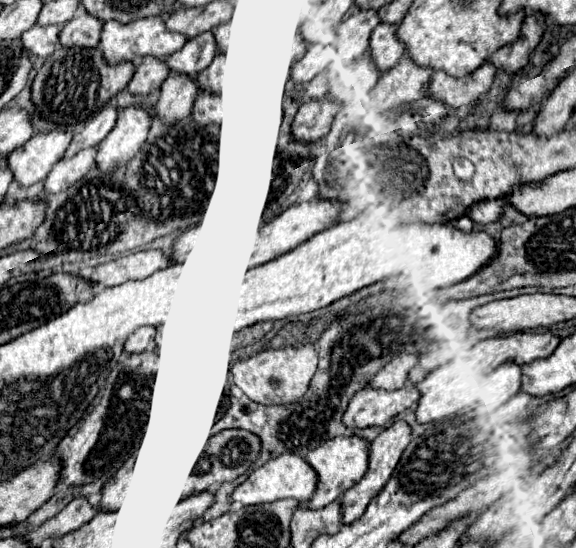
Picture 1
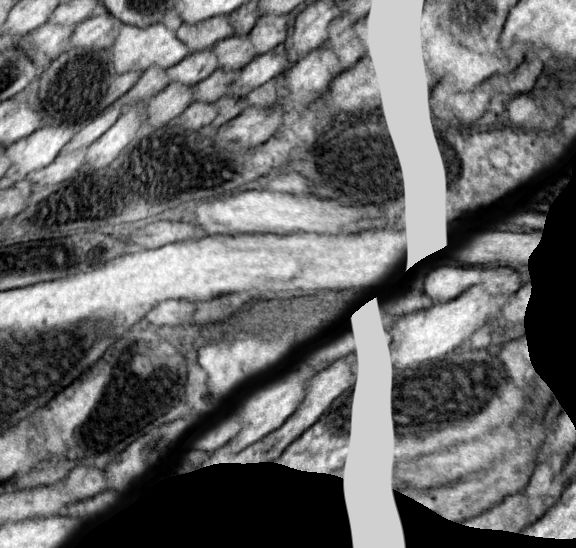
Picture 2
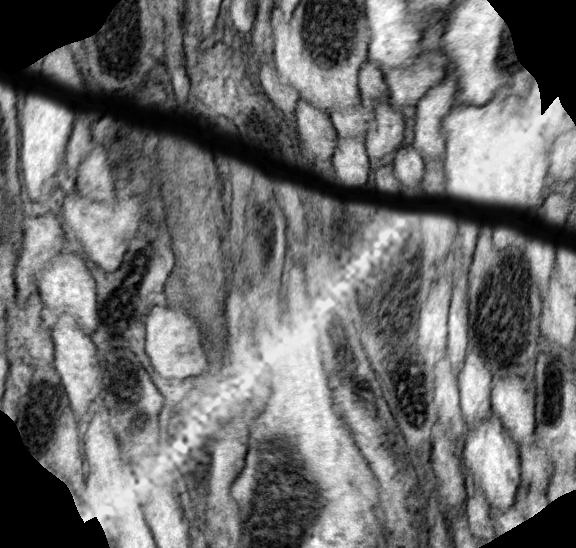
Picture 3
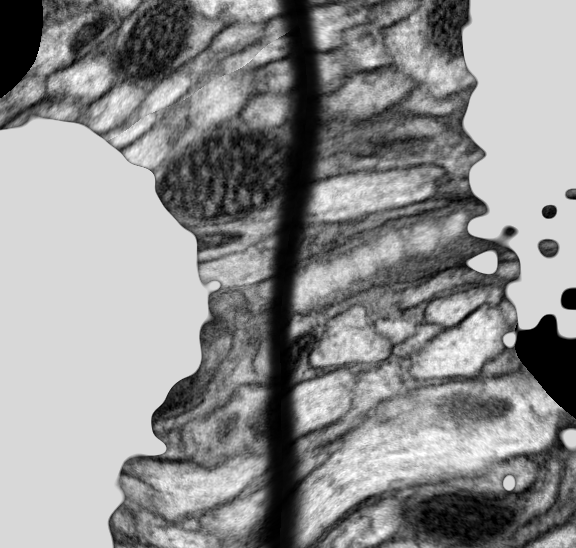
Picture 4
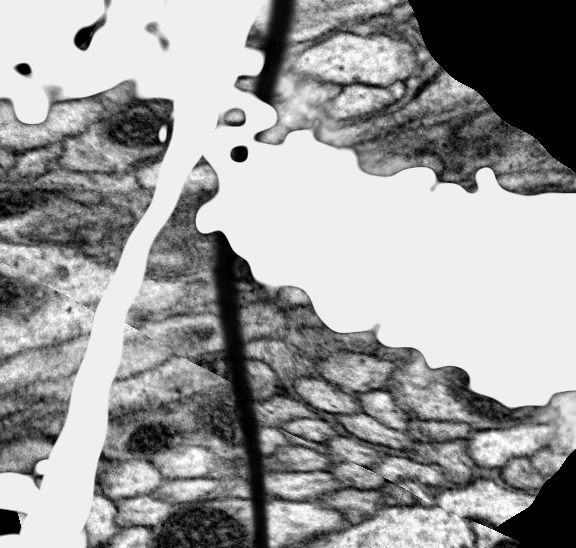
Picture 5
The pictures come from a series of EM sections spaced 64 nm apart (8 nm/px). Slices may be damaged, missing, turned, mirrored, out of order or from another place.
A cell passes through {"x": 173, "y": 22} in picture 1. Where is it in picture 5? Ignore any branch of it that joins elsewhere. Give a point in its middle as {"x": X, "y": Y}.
{"x": 352, "y": 502}

